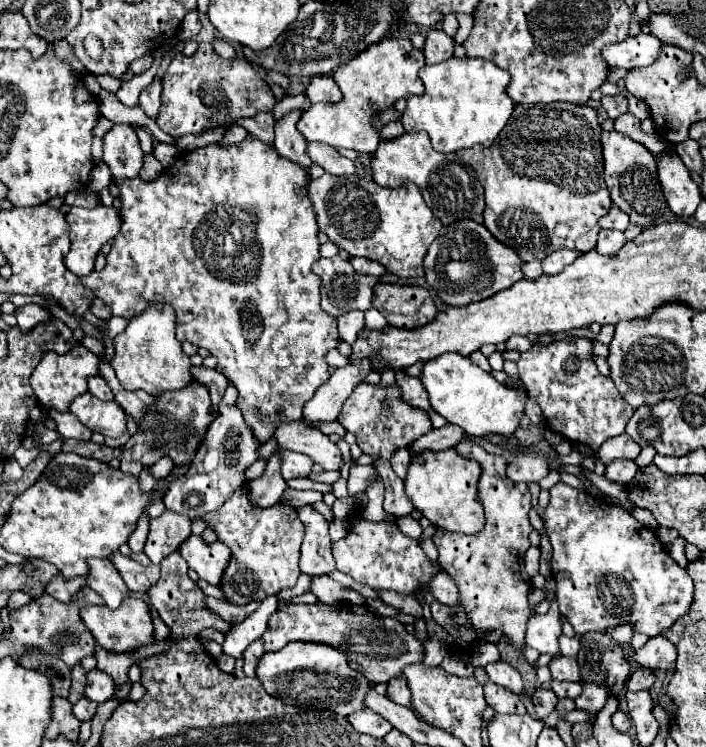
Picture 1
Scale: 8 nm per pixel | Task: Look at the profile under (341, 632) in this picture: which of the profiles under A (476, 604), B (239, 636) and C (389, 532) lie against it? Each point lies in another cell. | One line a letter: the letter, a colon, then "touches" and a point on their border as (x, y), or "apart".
A: apart
B: touches (267, 622)
C: apart

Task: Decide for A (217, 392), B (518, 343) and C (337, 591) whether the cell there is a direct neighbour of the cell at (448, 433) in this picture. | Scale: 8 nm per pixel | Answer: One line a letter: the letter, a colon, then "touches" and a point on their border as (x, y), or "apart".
A: apart
B: apart
C: apart

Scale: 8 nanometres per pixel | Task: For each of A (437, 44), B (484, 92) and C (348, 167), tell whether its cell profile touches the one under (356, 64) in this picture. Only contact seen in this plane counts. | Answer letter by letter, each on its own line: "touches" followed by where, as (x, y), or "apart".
A: touches (423, 56)
B: touches (421, 82)
C: touches (325, 143)

